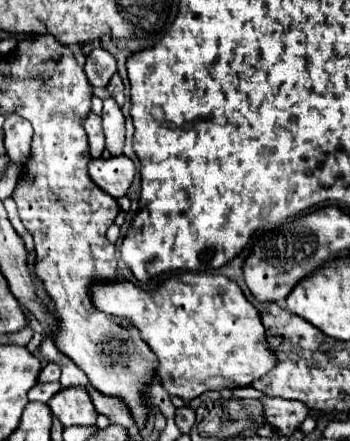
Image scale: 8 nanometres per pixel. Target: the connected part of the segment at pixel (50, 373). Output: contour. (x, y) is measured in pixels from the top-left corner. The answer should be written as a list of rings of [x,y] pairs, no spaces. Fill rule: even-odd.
[[[49,362],[39,374],[39,382],[53,382],[53,380],[59,380],[59,376],[61,376],[61,368]]]

